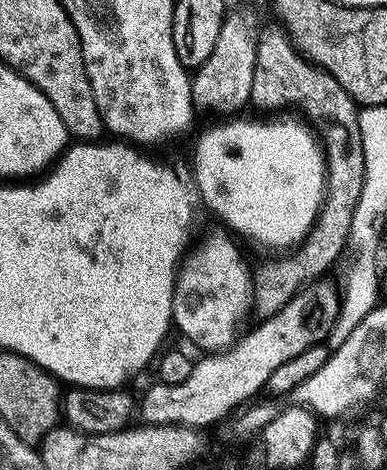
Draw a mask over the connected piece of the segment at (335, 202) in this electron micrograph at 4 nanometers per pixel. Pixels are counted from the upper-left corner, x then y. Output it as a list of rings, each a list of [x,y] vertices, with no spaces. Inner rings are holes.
[[[274,23],[271,26],[268,24],[260,35],[259,46],[257,47],[256,75],[253,80],[250,104],[259,109],[283,109],[279,111],[300,109],[304,113],[300,114],[317,130],[318,136],[325,146],[327,159],[327,200],[324,201],[323,209],[315,221],[315,226],[311,228],[307,240],[290,255],[271,259],[275,261],[261,266],[259,270],[256,268],[253,273],[255,283],[254,309],[263,309],[263,313],[274,313],[277,316],[294,297],[324,278],[326,276],[324,274],[342,257],[343,252],[348,252],[353,217],[357,212],[357,205],[361,202],[362,188],[365,187],[366,181],[365,151],[362,149],[361,123],[359,122],[361,109],[347,94],[345,87],[341,87],[341,83],[337,83],[337,79],[333,79],[333,75],[329,75],[318,65],[308,61],[295,48],[290,33],[279,23]]]

